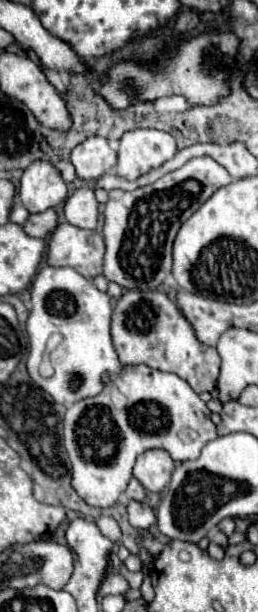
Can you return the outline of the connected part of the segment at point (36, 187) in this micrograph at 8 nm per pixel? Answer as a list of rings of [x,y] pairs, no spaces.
[[[34,161],[20,179],[20,199],[30,213],[42,213],[56,207],[66,195],[66,181],[50,161]]]

